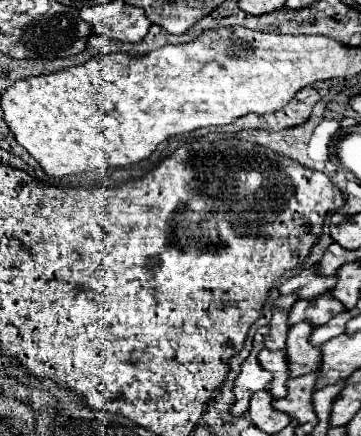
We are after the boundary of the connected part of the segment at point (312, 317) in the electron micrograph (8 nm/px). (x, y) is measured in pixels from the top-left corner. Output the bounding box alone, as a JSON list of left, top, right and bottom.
[288,291,344,327]

